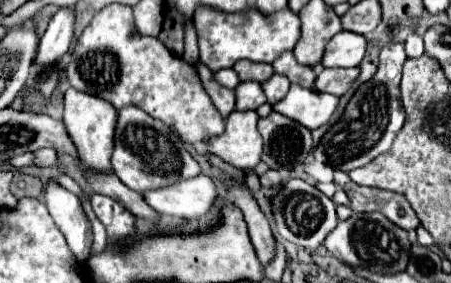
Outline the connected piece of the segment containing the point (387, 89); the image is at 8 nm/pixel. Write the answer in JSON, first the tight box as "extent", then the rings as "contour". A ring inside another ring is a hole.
{"extent":[314,43,408,171],"contour":[[[390,43],[382,47],[376,75],[368,83],[360,85],[360,89],[346,105],[342,119],[336,125],[332,125],[328,133],[322,137],[320,145],[314,149],[316,161],[326,163],[340,171],[352,171],[370,163],[374,157],[386,153],[392,147],[392,141],[402,129],[406,119],[400,99],[400,75],[402,75],[402,63],[406,59],[408,57],[402,43]]]}

